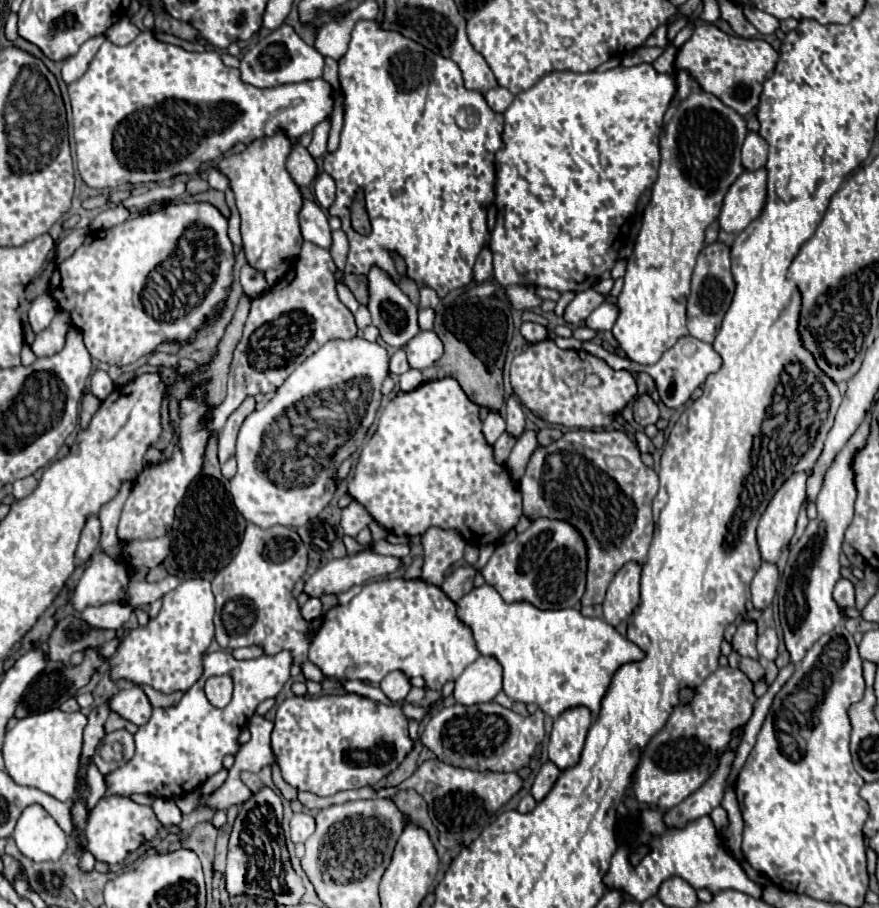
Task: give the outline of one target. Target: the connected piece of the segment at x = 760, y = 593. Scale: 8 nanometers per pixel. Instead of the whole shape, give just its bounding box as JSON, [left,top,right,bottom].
[752,562,780,608]

